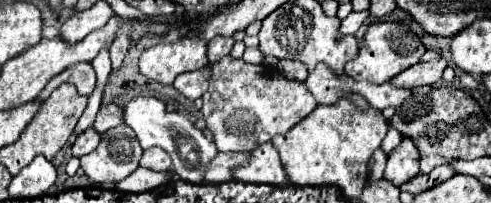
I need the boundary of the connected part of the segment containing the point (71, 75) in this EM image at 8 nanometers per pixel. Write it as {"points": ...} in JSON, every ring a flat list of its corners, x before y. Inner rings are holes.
{"points":[[76,63,76,65,68,67,68,69,64,69,64,73,56,75,54,79,50,79,48,85,40,91,40,95,38,95,36,99,38,99,40,103,46,101,48,95,50,95,58,85,62,85,62,83,72,83,72,85,76,85,76,89,78,89,80,95,92,95,94,87,96,87,96,73,94,73,94,69,92,69,90,63]]}

